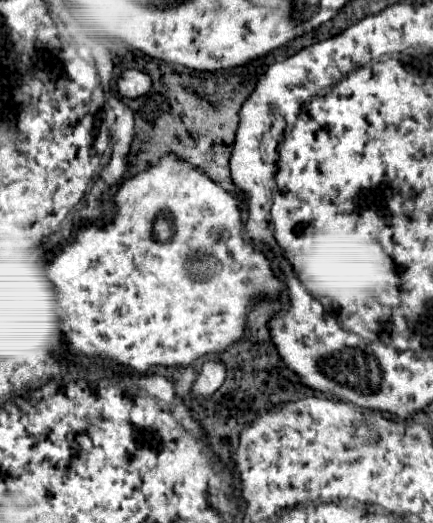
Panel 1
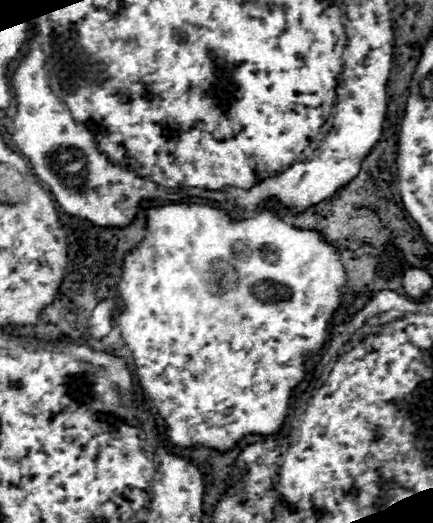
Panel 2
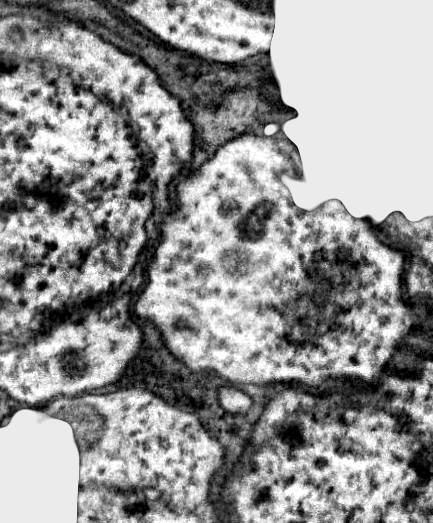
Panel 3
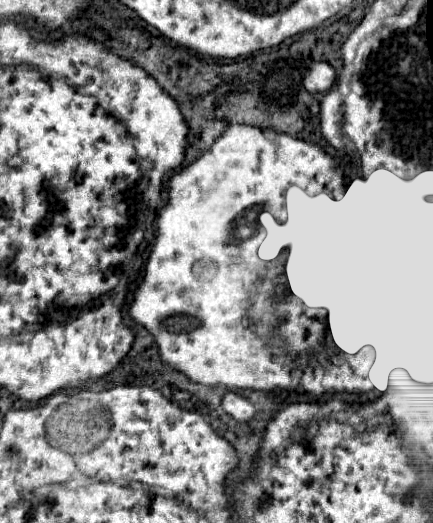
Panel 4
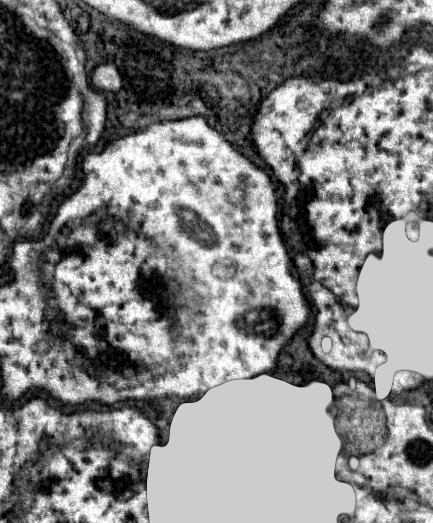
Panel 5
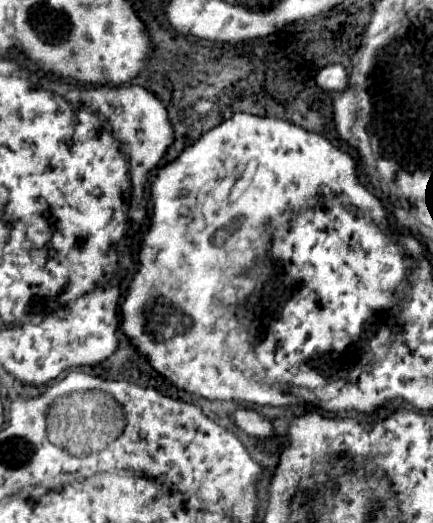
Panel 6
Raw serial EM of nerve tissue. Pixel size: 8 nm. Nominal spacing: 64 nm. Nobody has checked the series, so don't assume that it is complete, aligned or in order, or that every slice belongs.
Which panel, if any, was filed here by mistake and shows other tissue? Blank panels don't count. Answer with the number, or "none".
none

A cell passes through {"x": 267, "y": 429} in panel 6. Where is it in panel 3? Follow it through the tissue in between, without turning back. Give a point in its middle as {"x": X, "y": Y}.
{"x": 233, "y": 400}

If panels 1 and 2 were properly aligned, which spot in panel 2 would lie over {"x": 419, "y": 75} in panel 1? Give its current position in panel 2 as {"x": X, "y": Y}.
{"x": 320, "y": 6}

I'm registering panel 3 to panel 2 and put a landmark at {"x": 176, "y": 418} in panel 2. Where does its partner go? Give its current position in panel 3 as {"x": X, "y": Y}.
{"x": 349, "y": 354}

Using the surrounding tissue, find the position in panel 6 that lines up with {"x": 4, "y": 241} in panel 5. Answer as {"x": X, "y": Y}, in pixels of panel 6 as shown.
{"x": 428, "y": 241}

